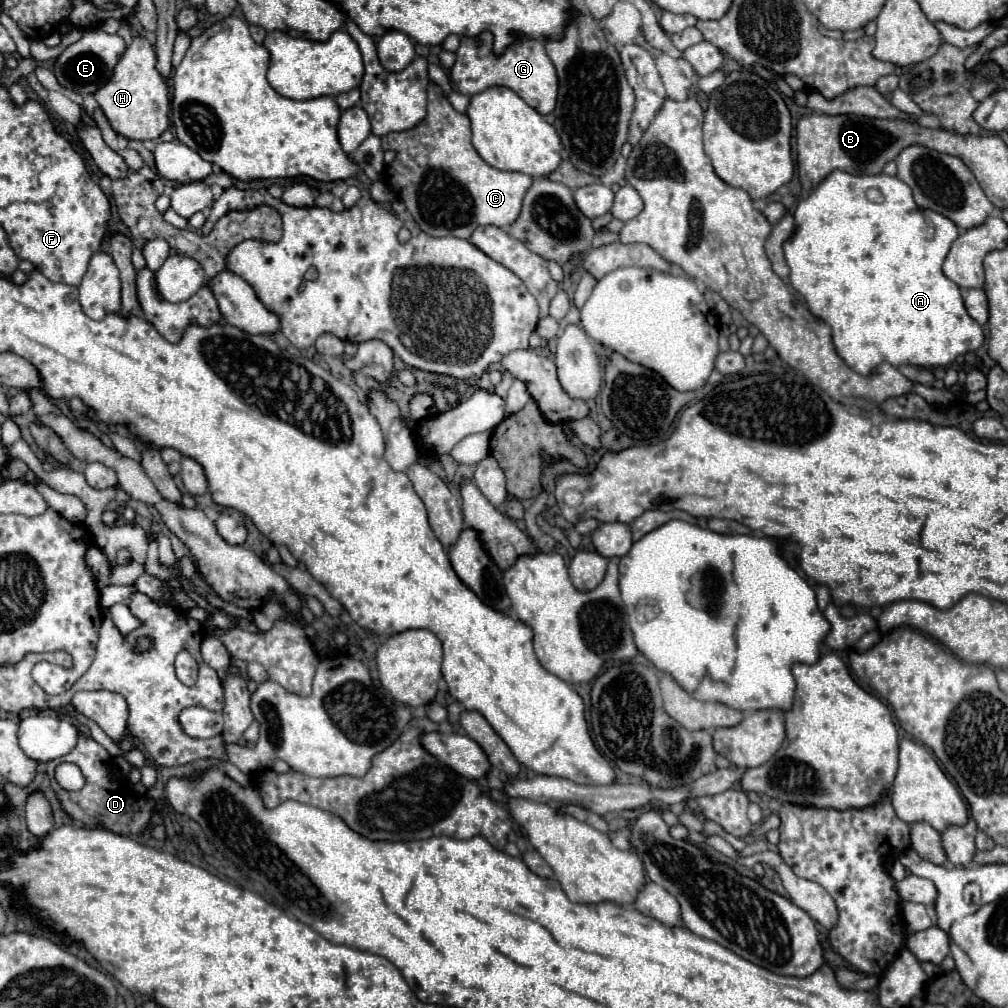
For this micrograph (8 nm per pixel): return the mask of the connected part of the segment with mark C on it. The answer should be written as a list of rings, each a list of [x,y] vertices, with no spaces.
[[[430,81],[428,85],[428,115],[412,129],[408,131],[398,131],[398,133],[388,133],[382,137],[382,149],[384,151],[394,151],[396,157],[390,163],[390,167],[384,173],[386,183],[390,189],[404,201],[406,209],[412,213],[414,221],[420,225],[420,229],[432,237],[462,237],[468,239],[476,227],[482,225],[496,225],[500,229],[510,227],[516,217],[520,215],[522,199],[524,193],[528,191],[532,177],[524,173],[514,173],[514,171],[500,171],[490,167],[472,147],[470,141],[470,119],[464,113],[458,113],[440,85]]]

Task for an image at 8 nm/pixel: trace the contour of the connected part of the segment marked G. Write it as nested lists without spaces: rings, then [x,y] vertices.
[[[482,31],[476,37],[460,37],[456,63],[450,69],[450,79],[456,83],[458,91],[462,95],[476,95],[488,87],[508,87],[540,115],[548,115],[550,111],[554,111],[558,95],[558,77],[550,57],[544,51],[544,41],[516,35],[516,39],[504,49],[502,55],[496,55],[492,47],[494,35],[490,31]]]

